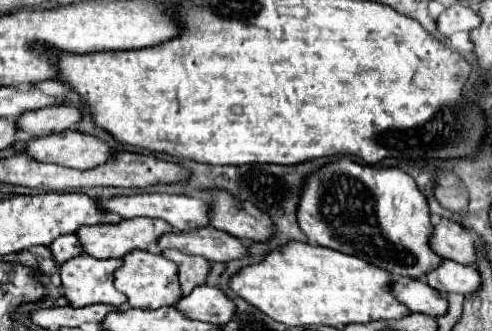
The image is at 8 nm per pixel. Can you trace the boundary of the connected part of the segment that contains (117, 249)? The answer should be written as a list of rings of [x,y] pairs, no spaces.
[[[134,217],[134,219],[124,219],[120,223],[114,225],[90,225],[90,227],[82,227],[78,231],[78,239],[84,247],[84,251],[96,259],[106,259],[106,257],[116,257],[122,259],[124,255],[132,253],[134,249],[142,249],[142,251],[156,251],[154,245],[158,243],[158,239],[166,233],[180,233],[178,229],[174,229],[172,225],[164,223],[162,219],[148,219],[148,217]]]

